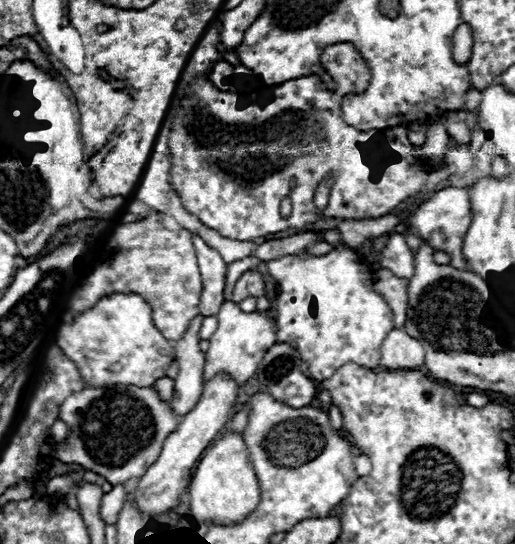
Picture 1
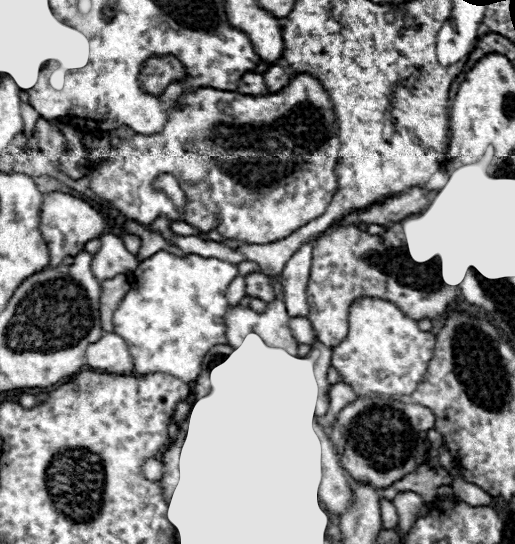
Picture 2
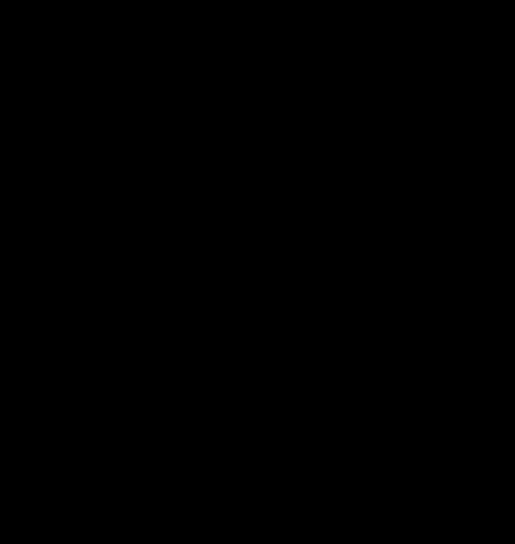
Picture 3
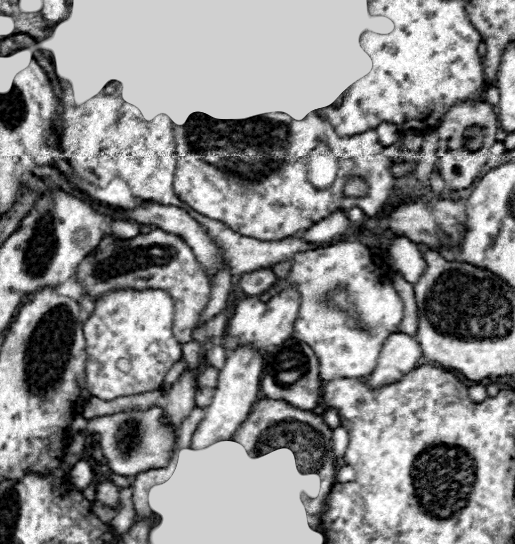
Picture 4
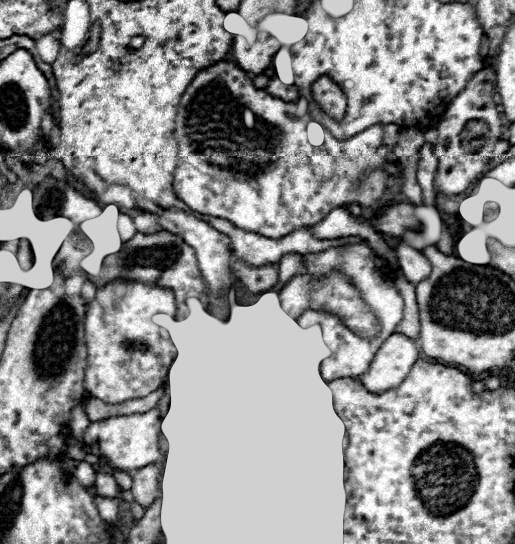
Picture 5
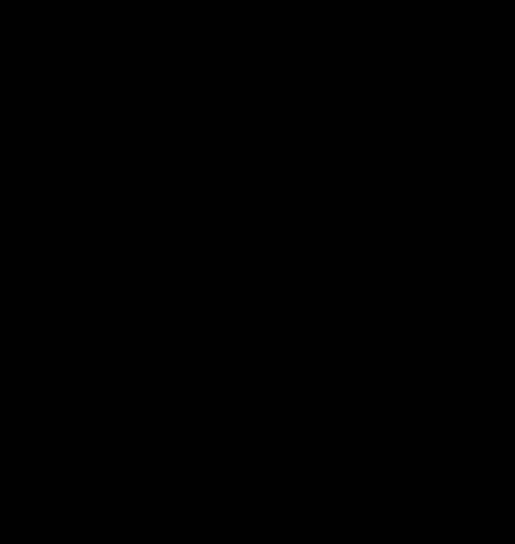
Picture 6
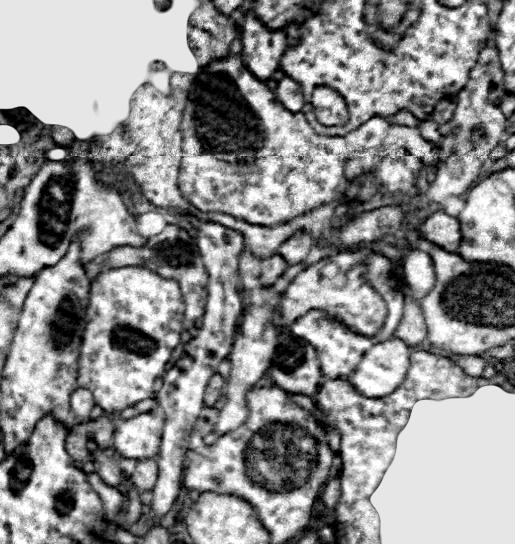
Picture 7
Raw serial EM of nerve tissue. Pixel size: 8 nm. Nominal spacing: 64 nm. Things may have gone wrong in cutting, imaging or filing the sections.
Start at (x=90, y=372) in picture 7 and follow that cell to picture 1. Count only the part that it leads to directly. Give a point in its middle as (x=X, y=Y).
(x=115, y=345)

